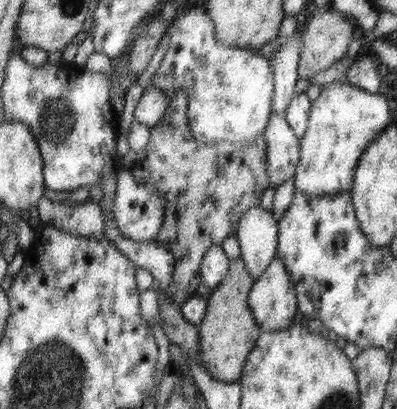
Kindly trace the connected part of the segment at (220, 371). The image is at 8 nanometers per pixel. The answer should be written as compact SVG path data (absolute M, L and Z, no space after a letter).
M242 258L231 261L229 272L223 282L211 291L208 298L207 314L198 325L201 335L201 361L207 365L211 377L225 383L237 383L243 376L245 366L257 340L262 336L260 324L257 324L248 300L255 280L249 274Z

